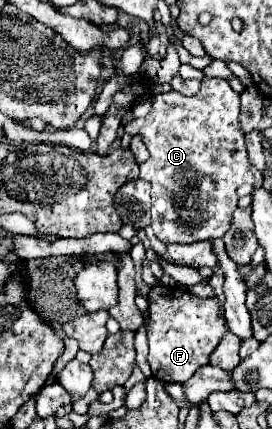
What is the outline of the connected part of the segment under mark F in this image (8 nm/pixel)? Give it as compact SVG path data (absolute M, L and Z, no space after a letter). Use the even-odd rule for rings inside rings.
M156 284L148 294L148 302L150 302L150 306L148 306L148 316L150 316L148 364L152 368L152 376L162 382L186 382L200 366L204 366L208 362L208 356L214 352L216 344L220 344L222 336L226 334L226 318L222 316L220 300L218 298L198 298L184 288Z

